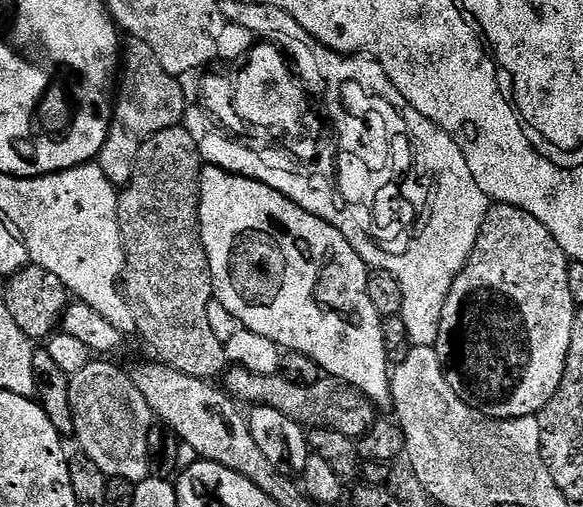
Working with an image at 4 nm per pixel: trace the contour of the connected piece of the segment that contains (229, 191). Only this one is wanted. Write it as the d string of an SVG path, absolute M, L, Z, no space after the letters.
M207 166L204 167L201 174L201 186L199 187L199 233L209 258L214 295L246 331L256 332L269 338L274 344L279 345L280 349L292 348L293 351L308 356L317 367L324 368L327 374L334 379L344 380L345 383L358 388L375 405L376 409L383 410L383 408L392 407L389 364L387 368L389 353L383 341L383 317L377 314L377 310L373 310L373 302L369 302L367 293L369 265L359 257L357 250L353 250L353 246L349 246L349 242L333 225L309 214L301 206L297 206L289 198L285 198L277 190L273 190L261 182L251 180L248 176L238 176L235 172L227 172L223 168Z

